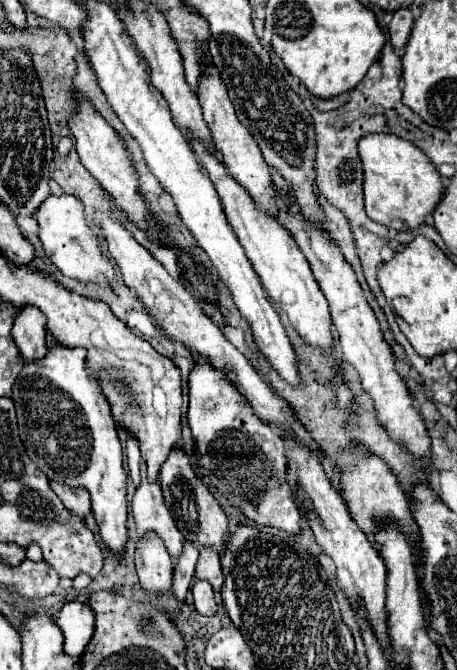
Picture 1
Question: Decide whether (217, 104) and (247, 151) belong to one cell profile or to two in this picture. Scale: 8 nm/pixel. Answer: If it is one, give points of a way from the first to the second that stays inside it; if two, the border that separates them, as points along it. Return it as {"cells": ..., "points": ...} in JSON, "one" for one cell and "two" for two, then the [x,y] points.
{"cells":"one","points":[[227,131]]}

